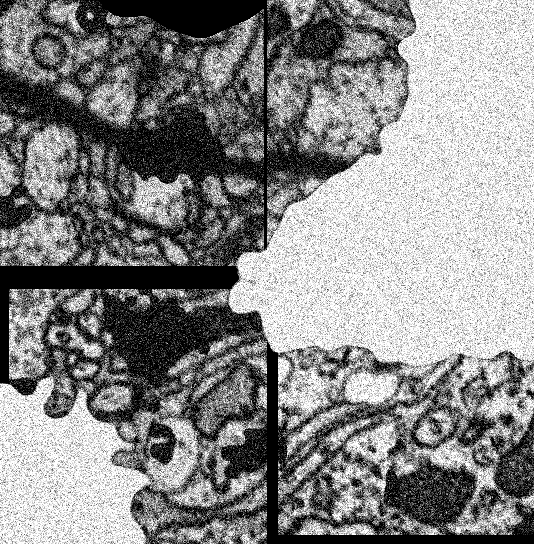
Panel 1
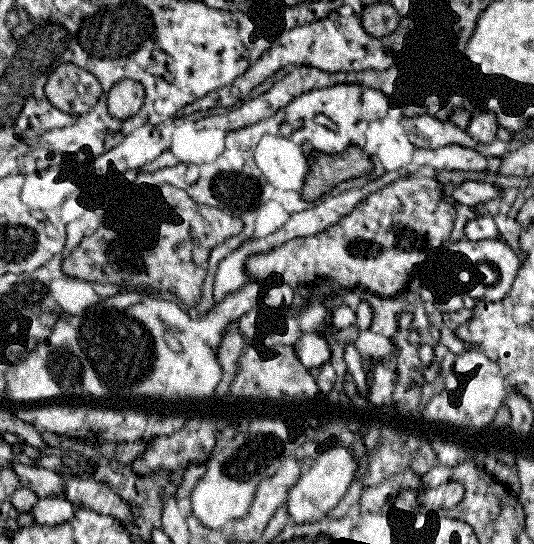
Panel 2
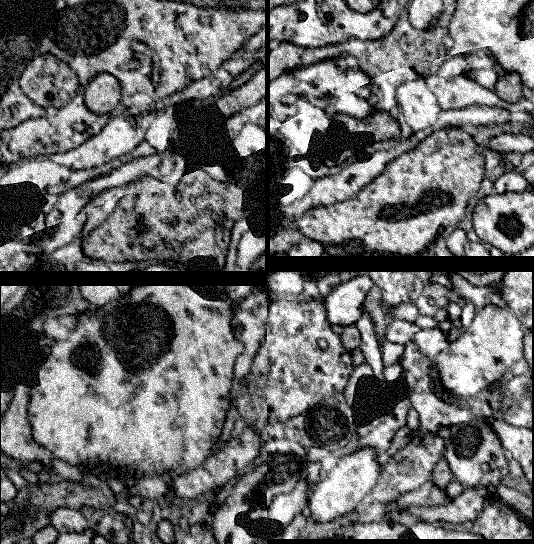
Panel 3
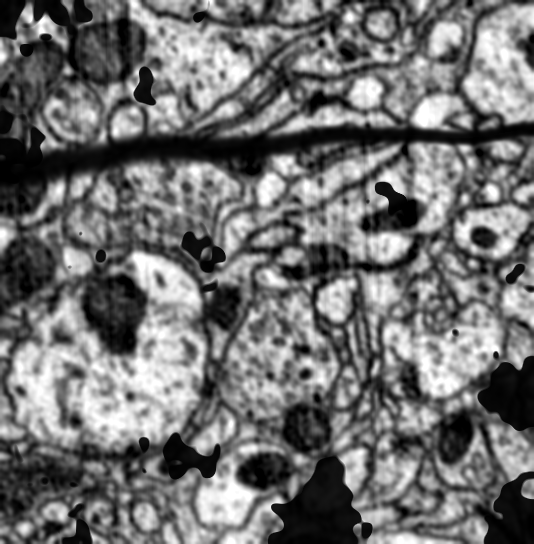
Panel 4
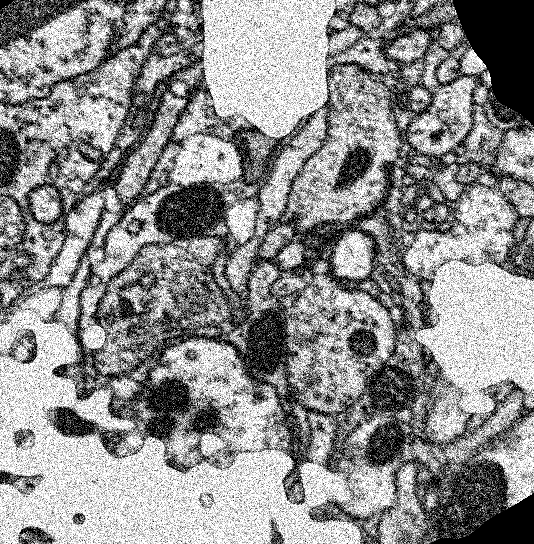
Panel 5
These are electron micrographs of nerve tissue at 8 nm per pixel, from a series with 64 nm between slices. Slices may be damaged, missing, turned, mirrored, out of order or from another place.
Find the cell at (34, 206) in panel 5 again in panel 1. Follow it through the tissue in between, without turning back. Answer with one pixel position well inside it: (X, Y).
(434, 426)

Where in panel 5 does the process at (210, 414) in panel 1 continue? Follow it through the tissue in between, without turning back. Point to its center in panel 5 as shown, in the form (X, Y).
(259, 145)

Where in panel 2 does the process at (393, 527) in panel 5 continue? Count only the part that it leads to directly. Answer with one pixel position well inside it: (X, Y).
(272, 493)

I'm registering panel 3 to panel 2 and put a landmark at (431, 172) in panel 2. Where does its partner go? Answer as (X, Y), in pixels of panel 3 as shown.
(456, 129)

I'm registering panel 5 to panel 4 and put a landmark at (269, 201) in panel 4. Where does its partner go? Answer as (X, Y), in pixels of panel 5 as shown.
(244, 231)

